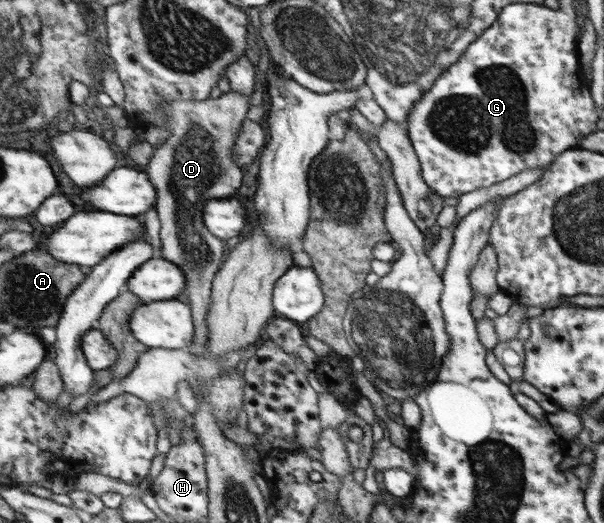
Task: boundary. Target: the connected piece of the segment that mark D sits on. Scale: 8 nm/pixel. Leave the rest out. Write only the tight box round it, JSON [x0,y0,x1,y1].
[145,90,252,357]

